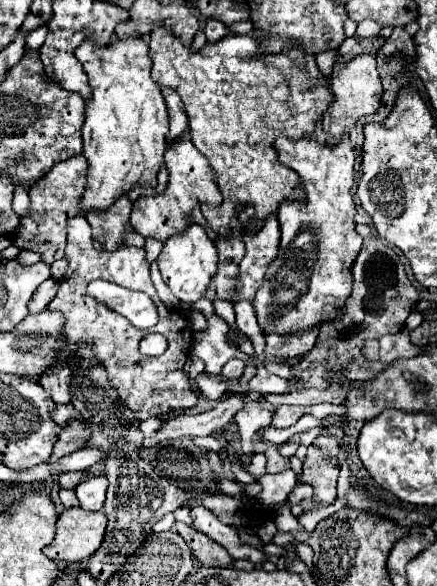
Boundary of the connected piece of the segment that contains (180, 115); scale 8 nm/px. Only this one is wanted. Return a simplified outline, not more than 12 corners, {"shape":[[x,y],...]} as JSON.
{"shape":[[163,91],[169,109],[169,137],[173,141],[187,129],[187,115],[177,91]]}

